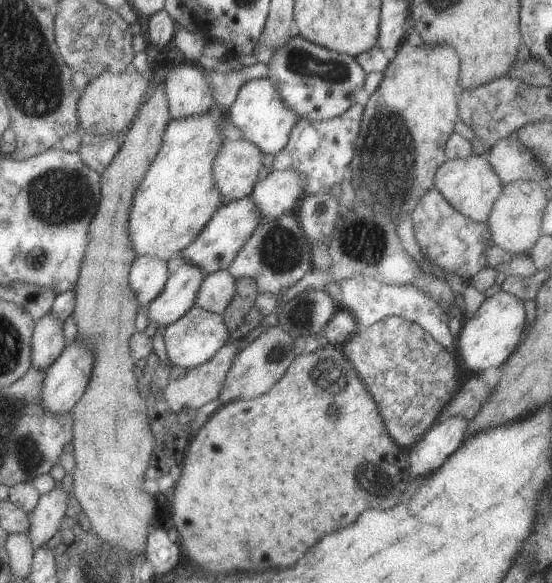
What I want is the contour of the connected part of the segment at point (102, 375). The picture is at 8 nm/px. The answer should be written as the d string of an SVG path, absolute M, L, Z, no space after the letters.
M163 82L153 89L152 95L139 107L135 119L124 131L122 146L101 173L99 181L100 201L89 223L87 234L89 240L74 285L75 304L72 317L77 327L76 337L93 351L94 361L87 383L86 391L73 405L73 458L75 469L72 475L72 495L86 514L92 531L104 543L114 548L120 548L128 553L128 561L133 561L138 555L144 556L146 528L148 520L154 515L156 503L154 496L143 490L142 483L148 459L153 452L155 437L149 426L147 405L139 394L137 380L132 372L132 359L129 350L130 336L135 332L134 317L137 312L137 299L129 286L128 274L131 263L137 256L133 247L129 245L128 220L129 209L139 183L142 181L149 163L156 157L164 128L171 118Z

